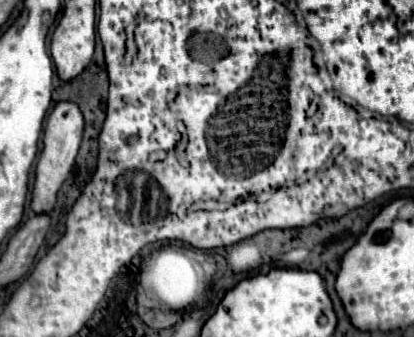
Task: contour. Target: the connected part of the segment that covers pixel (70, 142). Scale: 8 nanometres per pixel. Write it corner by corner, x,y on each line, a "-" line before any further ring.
58,102
52,114
48,116
46,132
44,132
44,150
36,164
36,182
34,182
32,200
30,200
30,210
34,214
48,214
54,208
56,194
62,188
62,182
66,182
66,178
72,174
74,160
82,140
82,130
84,130
84,118
78,106
72,102

